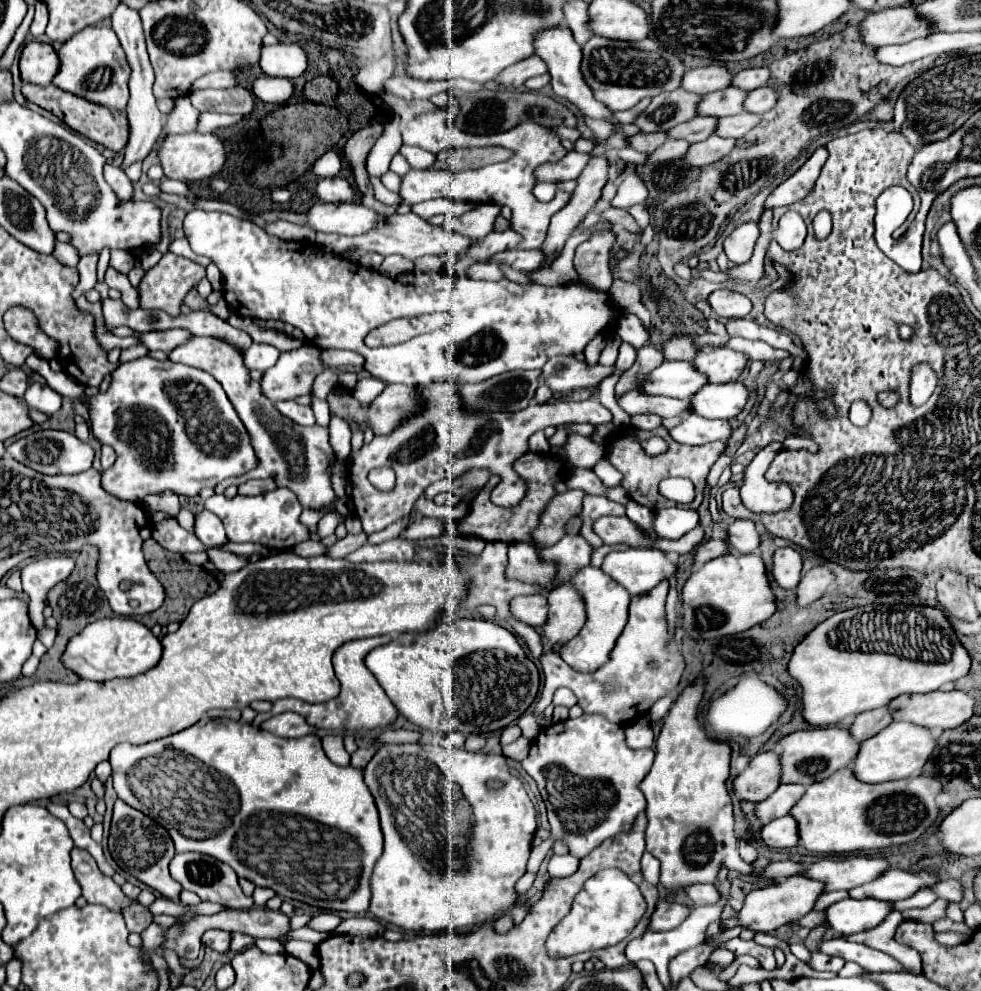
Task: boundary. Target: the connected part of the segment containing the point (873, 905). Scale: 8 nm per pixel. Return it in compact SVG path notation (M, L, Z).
M845 898L825 908L825 924L839 932L841 936L849 936L877 926L889 912L891 912L889 902L879 902L873 898L867 900Z

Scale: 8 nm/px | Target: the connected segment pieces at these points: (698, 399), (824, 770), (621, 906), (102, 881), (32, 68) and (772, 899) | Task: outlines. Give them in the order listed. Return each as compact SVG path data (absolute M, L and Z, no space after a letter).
M739 382L705 384L695 398L691 398L691 414L705 418L729 420L741 412L747 402L747 390Z
M827 726L827 728L809 728L787 734L777 742L777 750L781 756L781 784L809 786L813 782L829 778L839 768L849 766L859 750L859 742L855 742L847 730L841 730L837 726Z
M603 870L591 876L575 896L569 914L547 936L547 956L567 958L621 942L645 912L645 900L639 888L619 870Z
M73 848L71 852L71 866L75 872L75 878L81 884L83 898L87 904L101 904L111 911L123 914L124 910L132 904L132 900L127 898L121 887L103 876L95 864L95 860L89 856L89 852L81 848Z
M31 40L29 44L23 46L19 58L19 72L23 82L47 86L51 84L57 70L59 70L59 58L51 44Z
M789 876L785 882L775 882L775 884L769 884L769 886L763 886L763 888L757 888L757 890L751 890L745 898L745 904L743 908L729 920L717 920L715 924L711 924L711 928L707 928L705 932L705 940L721 934L723 930L729 930L729 928L751 928L753 932L771 932L771 930L777 930L779 926L785 926L793 920L799 920L803 918L815 904L817 896L823 892L823 884L817 882L817 880L809 880L805 876Z

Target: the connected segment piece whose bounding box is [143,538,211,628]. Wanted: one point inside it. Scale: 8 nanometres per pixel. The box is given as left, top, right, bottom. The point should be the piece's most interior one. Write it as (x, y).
(185, 584)

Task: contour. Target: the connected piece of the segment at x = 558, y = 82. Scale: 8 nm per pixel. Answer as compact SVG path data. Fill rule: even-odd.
M559 26L559 28L545 28L543 32L537 32L535 34L535 40L533 40L533 46L535 46L535 54L541 56L541 60L547 64L553 80L551 80L551 86L555 90L557 96L563 96L567 98L569 102L573 102L581 114L585 116L591 116L591 118L605 118L609 122L615 122L613 116L611 116L611 110L597 102L593 98L593 92L591 88L585 84L583 76L581 76L581 70L579 70L579 64L581 64L581 46L575 44L575 38L573 38L573 32L567 28L567 26Z

